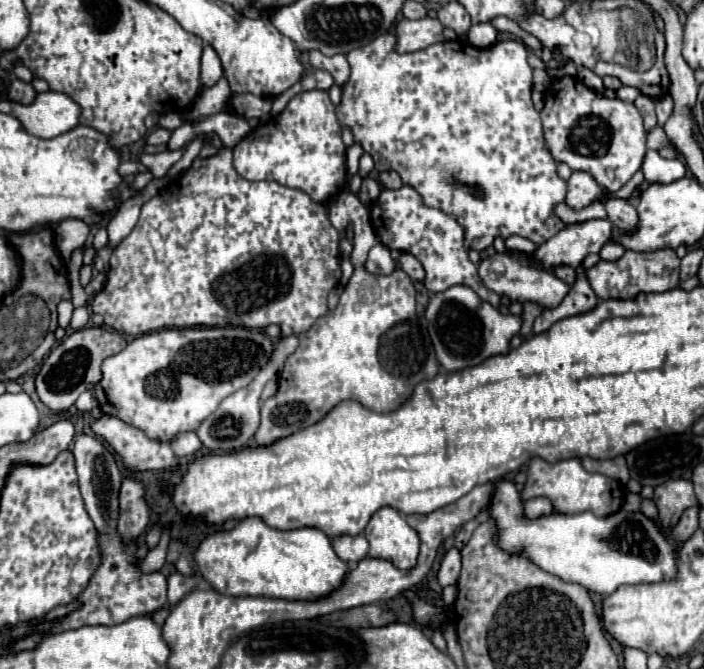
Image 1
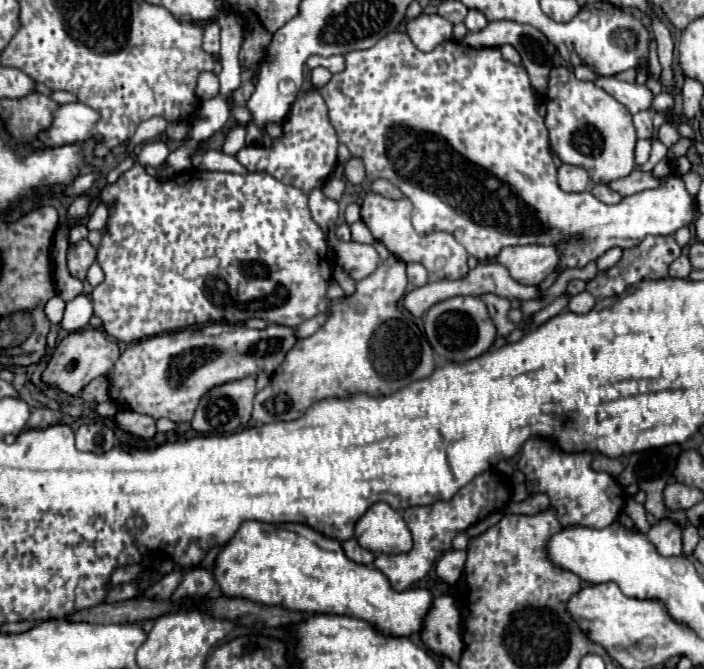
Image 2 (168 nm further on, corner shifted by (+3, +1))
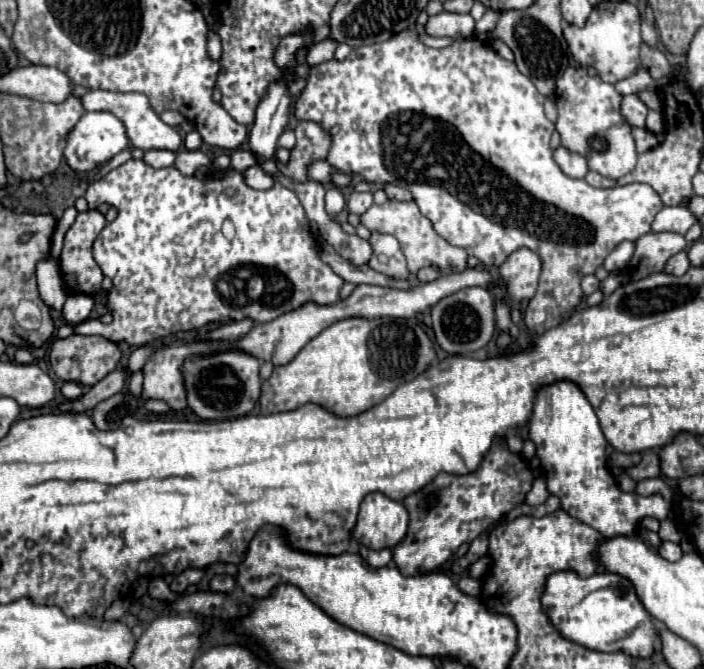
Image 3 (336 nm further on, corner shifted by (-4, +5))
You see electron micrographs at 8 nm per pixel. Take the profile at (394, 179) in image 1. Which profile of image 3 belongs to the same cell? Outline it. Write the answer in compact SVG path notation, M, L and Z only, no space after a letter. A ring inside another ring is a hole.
M385 184L383 190L393 200L411 200L411 192L407 188L401 188L401 186L395 186L395 184Z

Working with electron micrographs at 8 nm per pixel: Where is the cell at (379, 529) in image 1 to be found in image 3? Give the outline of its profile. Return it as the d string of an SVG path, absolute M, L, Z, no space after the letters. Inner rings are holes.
M373 492L361 502L353 536L371 550L383 550L395 548L407 534L407 528L409 514L405 506L381 492Z

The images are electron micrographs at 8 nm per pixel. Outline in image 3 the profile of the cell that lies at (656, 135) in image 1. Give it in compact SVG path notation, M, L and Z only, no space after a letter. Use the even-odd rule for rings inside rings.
M623 96L623 104L621 104L621 114L625 116L625 120L631 126L637 128L645 128L645 118L647 118L647 106L635 96Z

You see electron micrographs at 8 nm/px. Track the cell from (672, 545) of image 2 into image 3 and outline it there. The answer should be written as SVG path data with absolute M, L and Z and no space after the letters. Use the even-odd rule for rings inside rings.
M663 542L659 546L659 556L665 558L665 560L669 560L669 562L675 562L675 560L679 560L683 556L683 550L675 542Z

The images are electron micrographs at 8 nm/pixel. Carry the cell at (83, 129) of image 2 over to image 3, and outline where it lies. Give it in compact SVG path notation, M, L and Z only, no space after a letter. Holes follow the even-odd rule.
M85 112L77 126L71 128L67 134L67 146L65 146L65 160L73 170L93 170L95 166L111 160L117 152L121 152L129 144L129 138L125 134L123 122L113 116L111 112Z

